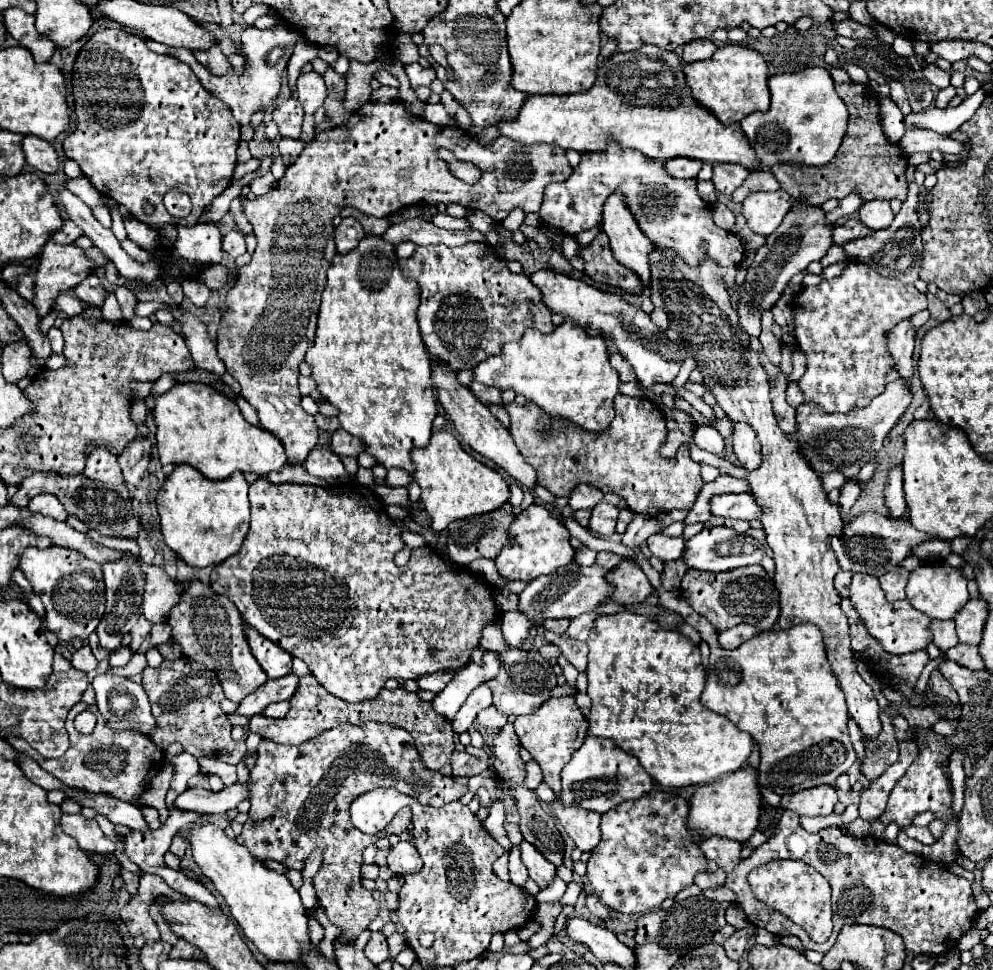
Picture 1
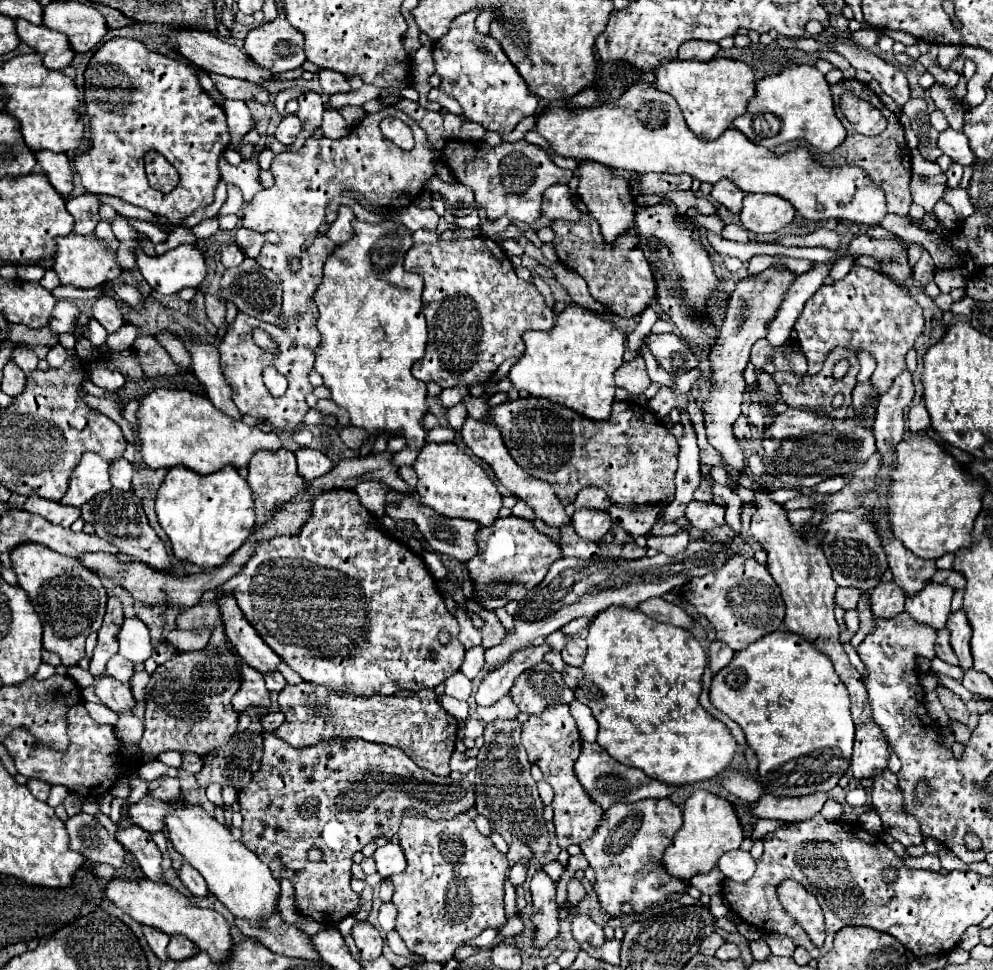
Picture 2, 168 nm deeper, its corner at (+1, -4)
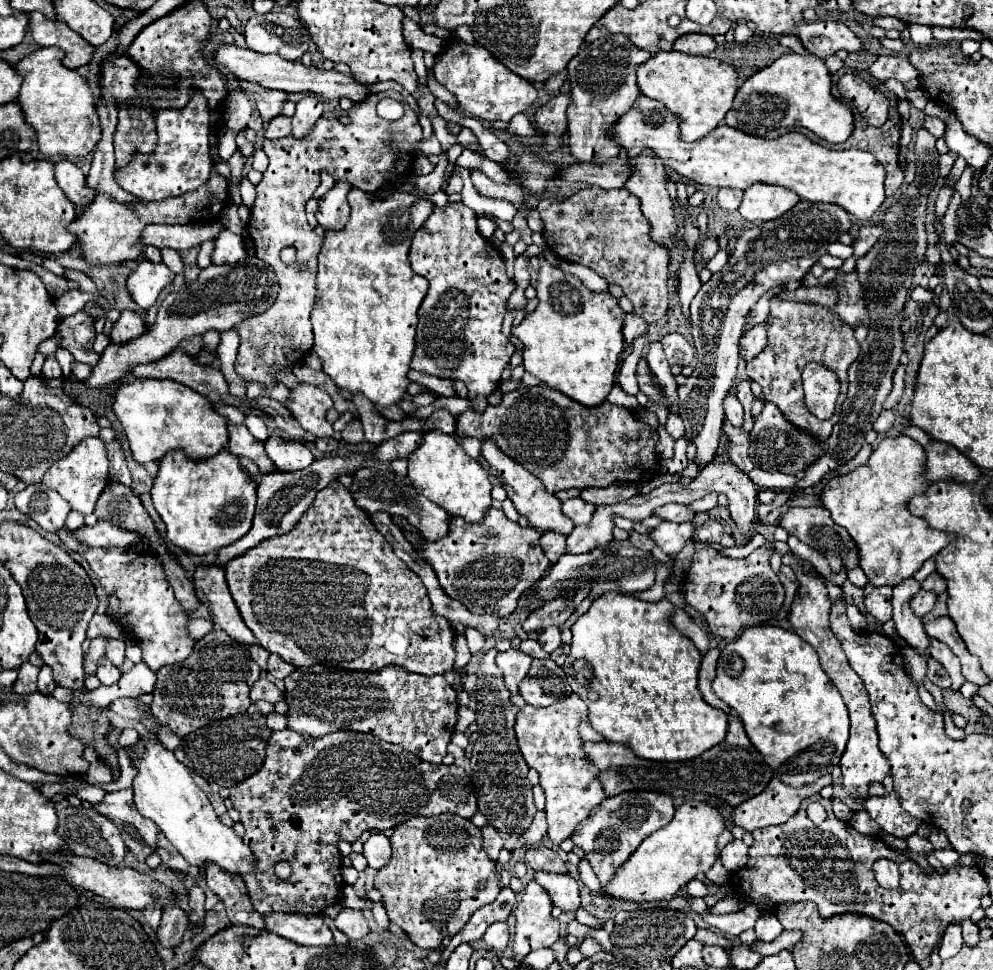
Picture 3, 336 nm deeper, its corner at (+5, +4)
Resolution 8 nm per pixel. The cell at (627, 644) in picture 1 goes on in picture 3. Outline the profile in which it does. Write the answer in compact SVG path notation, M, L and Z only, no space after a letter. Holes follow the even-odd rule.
M604 592L592 602L590 610L574 622L570 654L562 666L564 672L568 672L568 684L572 684L572 690L588 706L592 728L608 742L630 744L638 756L656 762L680 762L700 756L700 752L724 740L728 726L728 716L702 700L696 686L702 654L692 640L674 628L670 622L672 614L674 606L666 598L644 602L630 594Z

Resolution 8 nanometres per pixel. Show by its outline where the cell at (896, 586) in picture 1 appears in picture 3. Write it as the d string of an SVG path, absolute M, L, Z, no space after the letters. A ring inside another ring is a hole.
M874 588L872 594L864 598L864 606L878 622L892 620L892 588Z

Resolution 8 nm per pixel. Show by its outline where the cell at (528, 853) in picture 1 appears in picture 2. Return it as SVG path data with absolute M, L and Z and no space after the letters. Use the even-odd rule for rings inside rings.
M538 868L530 882L534 916L532 922L536 926L536 946L544 948L558 934L558 906L556 906L556 882Z

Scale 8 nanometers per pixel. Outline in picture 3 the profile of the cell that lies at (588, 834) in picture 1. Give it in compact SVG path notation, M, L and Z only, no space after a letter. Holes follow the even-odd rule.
M576 694L546 708L524 704L516 716L514 732L520 752L526 764L540 774L540 786L546 794L548 838L554 842L554 846L560 846L562 840L570 838L576 824L588 818L592 808L606 798L602 782L598 780L598 768L588 762L588 756L582 750L584 740L580 738L578 728L586 720L588 708Z

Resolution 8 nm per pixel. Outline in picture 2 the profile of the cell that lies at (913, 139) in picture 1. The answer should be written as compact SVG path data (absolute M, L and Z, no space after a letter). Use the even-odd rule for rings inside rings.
M946 128L944 132L940 132L938 148L942 150L942 154L950 156L954 162L958 162L962 166L974 164L974 160L976 160L976 156L972 154L972 150L968 146L968 138L962 132L956 132L952 128Z

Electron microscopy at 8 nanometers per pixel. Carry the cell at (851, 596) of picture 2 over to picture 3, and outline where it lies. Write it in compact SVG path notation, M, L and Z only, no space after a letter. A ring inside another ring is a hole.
M846 580L842 584L842 592L844 592L844 602L846 604L854 604L862 614L866 614L866 608L862 604L862 600L864 600L864 590L862 588L856 588L850 580Z

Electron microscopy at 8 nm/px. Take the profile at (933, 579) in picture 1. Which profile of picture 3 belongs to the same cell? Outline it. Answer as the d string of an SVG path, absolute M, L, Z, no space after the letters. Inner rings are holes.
M920 590L920 592L916 592L914 596L912 596L912 600L910 600L910 608L912 608L912 612L916 614L916 616L926 616L932 608L934 608L934 602L936 602L936 594L934 592L928 592L928 590Z

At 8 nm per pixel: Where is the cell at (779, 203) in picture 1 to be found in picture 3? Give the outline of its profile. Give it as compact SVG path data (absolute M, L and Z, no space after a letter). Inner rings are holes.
M752 184L744 190L744 200L738 212L744 220L752 224L762 224L782 216L784 212L794 208L796 202L800 202L800 196L796 196L792 190L784 186Z

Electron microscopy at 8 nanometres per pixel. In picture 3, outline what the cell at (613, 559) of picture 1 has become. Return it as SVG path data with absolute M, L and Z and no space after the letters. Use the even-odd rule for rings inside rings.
M630 532L630 544L644 550L644 552L652 552L652 548L656 546L654 540L648 536L648 534L638 534L638 532Z

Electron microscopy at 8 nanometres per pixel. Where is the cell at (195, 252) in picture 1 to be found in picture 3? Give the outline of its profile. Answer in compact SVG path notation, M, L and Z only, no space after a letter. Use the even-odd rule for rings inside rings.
M142 260L138 268L126 278L126 290L142 310L148 310L158 300L162 288L172 282L172 278L174 272L168 270L162 262L152 264L148 260Z

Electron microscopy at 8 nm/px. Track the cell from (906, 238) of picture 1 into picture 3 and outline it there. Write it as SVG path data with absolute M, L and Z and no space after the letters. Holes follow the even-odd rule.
M758 324L752 330L748 330L740 338L740 356L742 356L742 360L748 362L748 360L756 358L762 352L762 348L766 346L766 342L768 342L768 338L766 338L766 324Z

